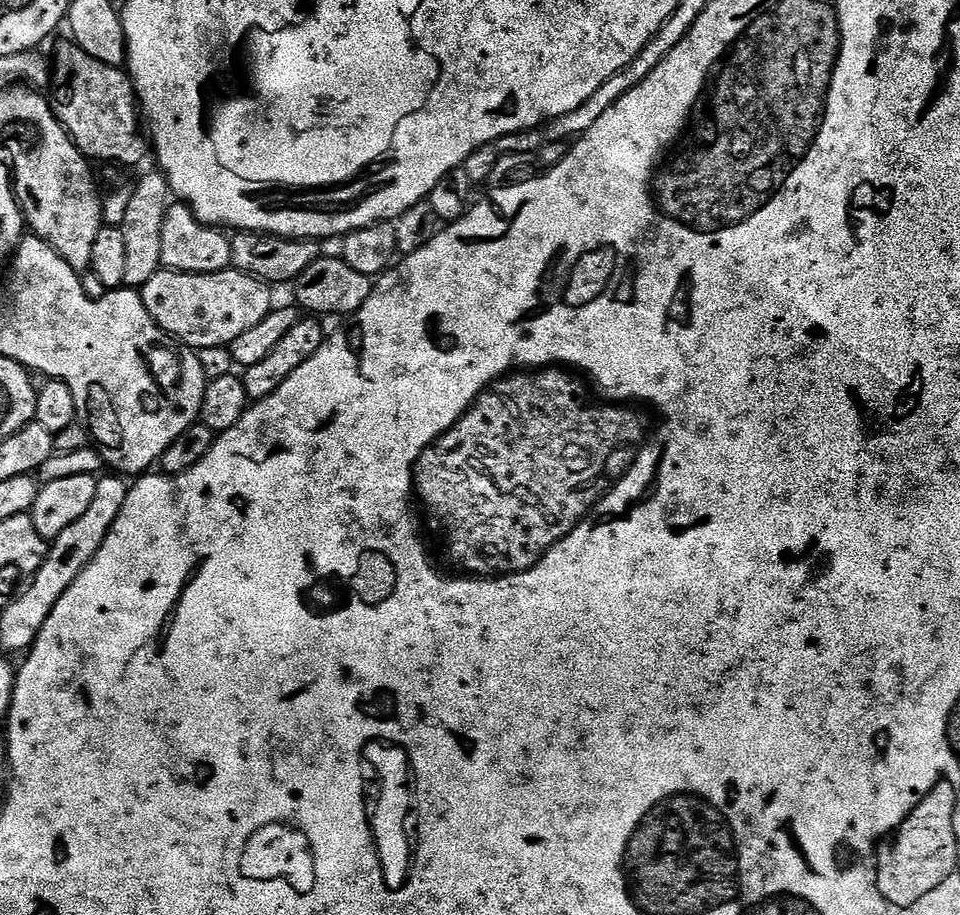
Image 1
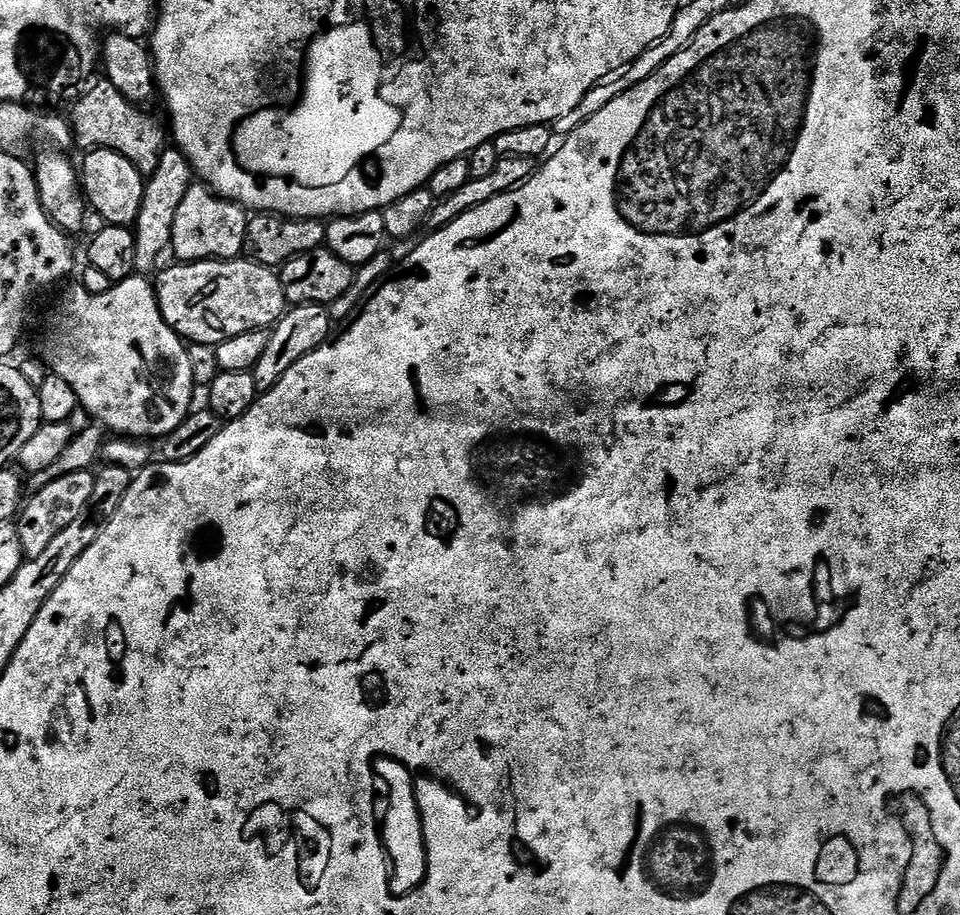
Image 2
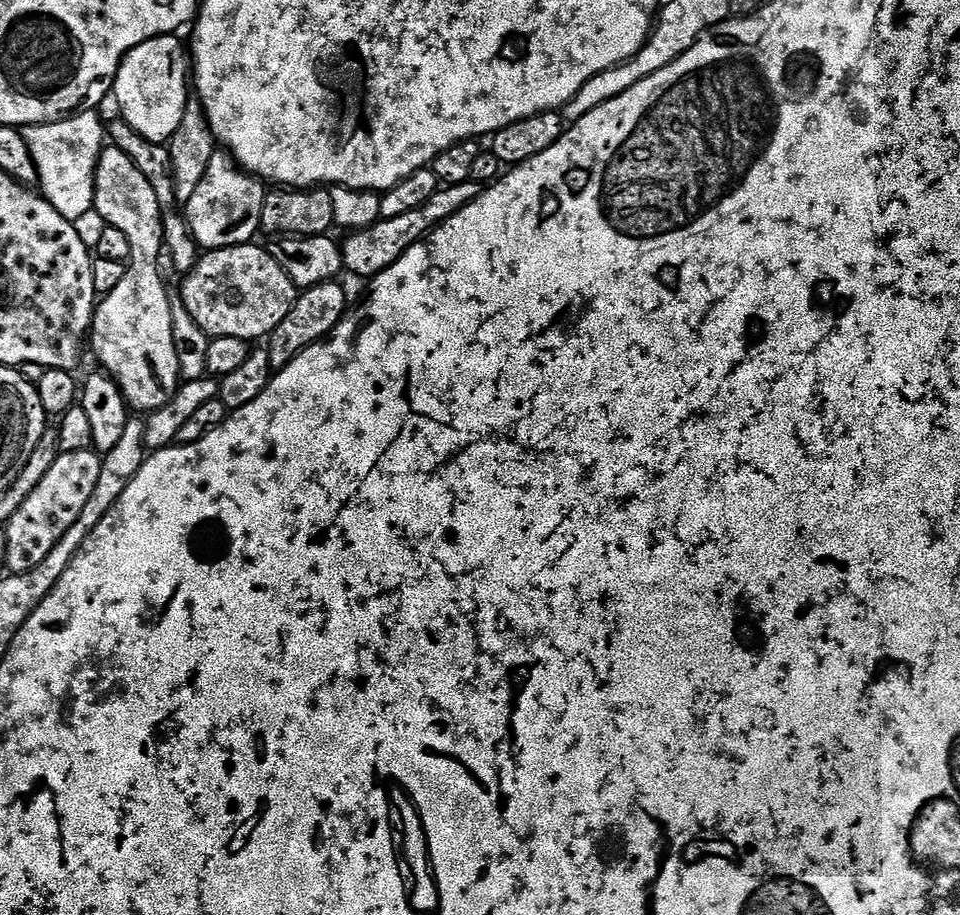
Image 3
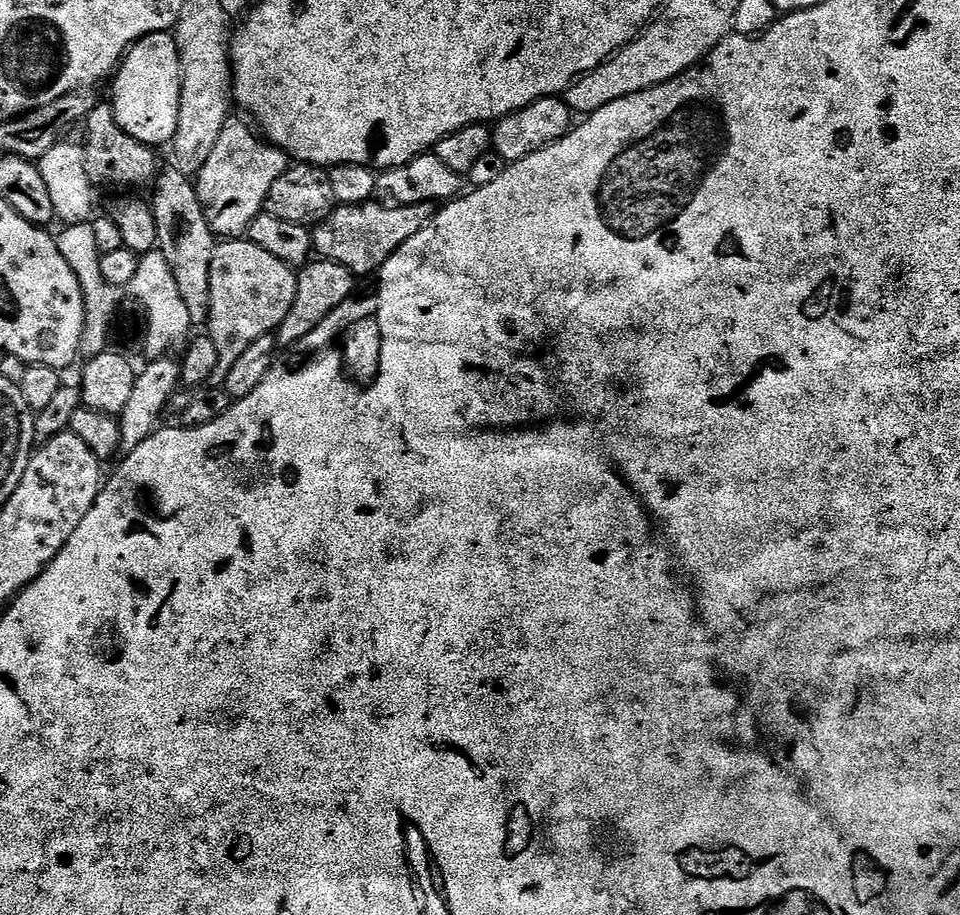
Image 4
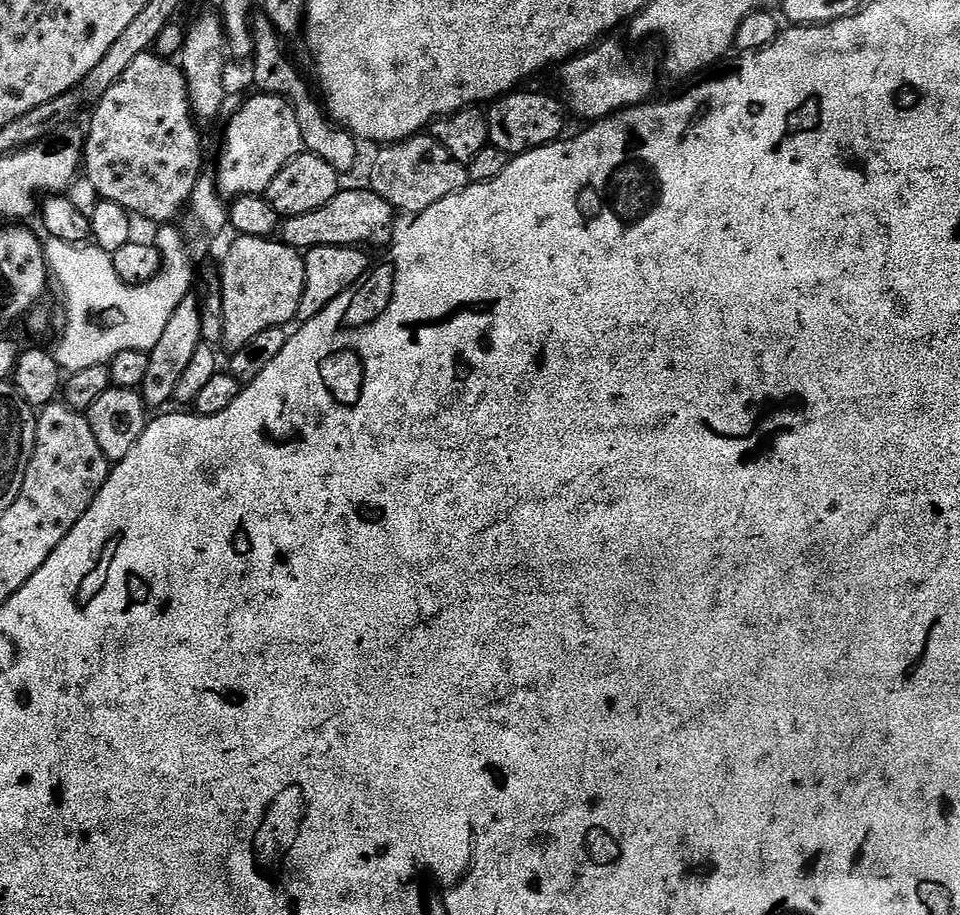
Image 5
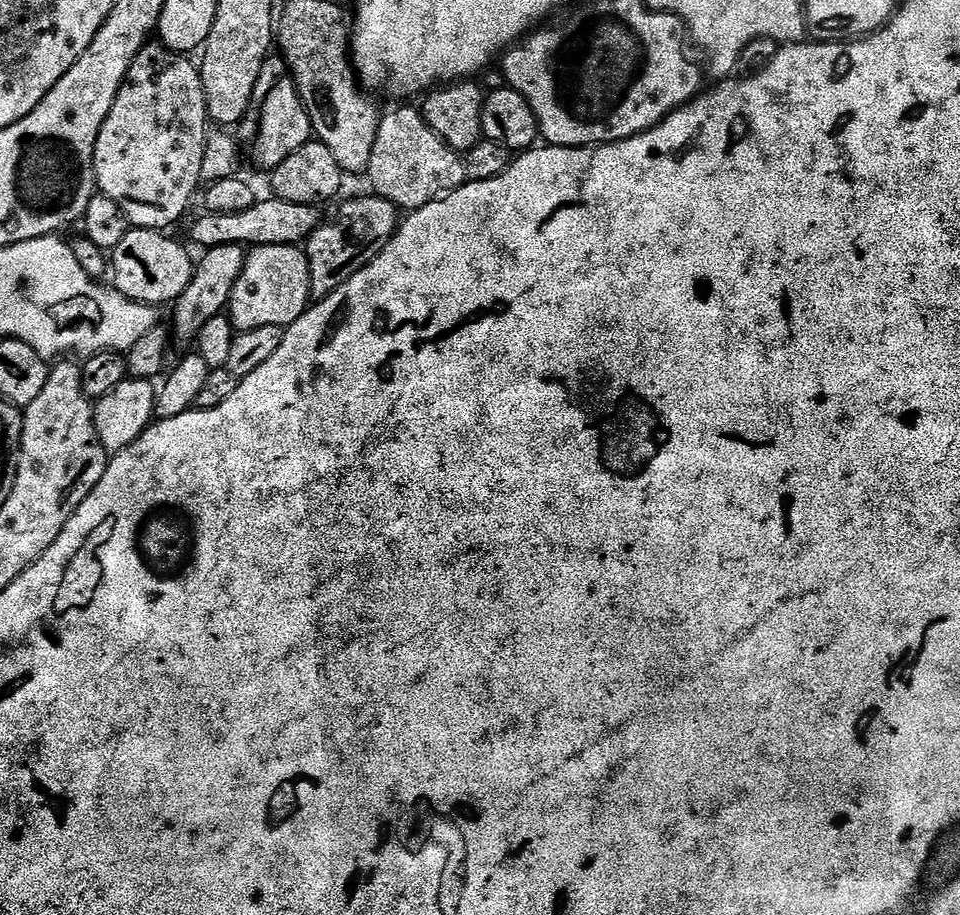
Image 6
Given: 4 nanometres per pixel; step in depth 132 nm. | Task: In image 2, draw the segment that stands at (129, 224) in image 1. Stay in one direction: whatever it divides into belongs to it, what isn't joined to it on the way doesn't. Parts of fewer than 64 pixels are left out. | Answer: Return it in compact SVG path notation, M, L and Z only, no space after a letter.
M165 150L160 156L156 173L147 177L142 210L138 212L138 218L134 225L136 241L138 242L137 273L148 274L148 271L159 262L160 255L171 249L174 218L178 215L178 206L182 206L182 198L186 198L186 190L190 190L193 182L192 163L184 157L184 153L179 150Z

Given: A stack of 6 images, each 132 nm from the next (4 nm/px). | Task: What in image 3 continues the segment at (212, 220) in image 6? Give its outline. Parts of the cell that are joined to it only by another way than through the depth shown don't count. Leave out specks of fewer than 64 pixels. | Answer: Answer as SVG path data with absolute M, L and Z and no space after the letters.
M471 182L441 186L434 194L434 198L426 202L426 206L418 206L418 210L410 210L410 214L401 214L399 218L379 219L360 232L348 232L345 240L342 240L345 269L349 273L352 271L356 276L375 278L380 272L394 266L394 262L398 262L398 258L402 258L402 254L406 254L410 246L417 244L429 232L445 224L450 217L458 214L470 202L477 200L481 191L481 185Z

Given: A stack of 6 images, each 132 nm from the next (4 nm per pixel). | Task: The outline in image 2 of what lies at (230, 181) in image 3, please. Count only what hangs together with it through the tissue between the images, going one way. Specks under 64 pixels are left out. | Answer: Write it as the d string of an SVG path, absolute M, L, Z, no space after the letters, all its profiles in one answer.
M193 182L174 218L171 255L176 255L175 259L180 262L237 259L246 248L249 215L249 209L244 205L216 195L207 183Z

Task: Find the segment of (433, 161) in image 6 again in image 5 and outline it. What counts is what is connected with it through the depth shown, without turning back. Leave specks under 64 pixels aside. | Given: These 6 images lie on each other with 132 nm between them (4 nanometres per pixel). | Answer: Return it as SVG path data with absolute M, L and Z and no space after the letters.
M417 134L409 140L381 147L372 164L372 191L381 196L397 213L425 212L434 202L442 202L455 192L468 187L468 170L443 148L430 134Z

